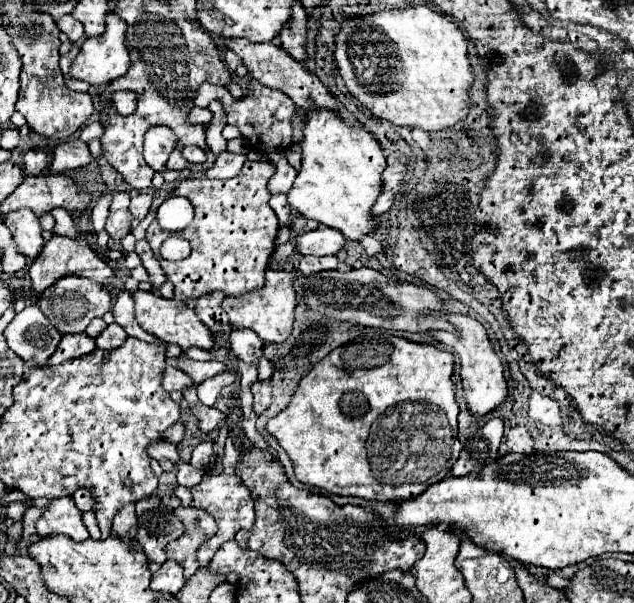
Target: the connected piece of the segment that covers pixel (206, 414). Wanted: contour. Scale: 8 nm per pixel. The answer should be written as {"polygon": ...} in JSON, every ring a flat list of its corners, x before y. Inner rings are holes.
{"polygon":[[193,388,183,390,183,398,189,402,189,408,191,408,193,416,199,420,197,428,199,428,201,432,205,432,205,434,211,434,213,430,217,430,219,424,227,418,227,416,225,416,223,412,219,412,217,408,209,408,209,406,201,404,199,398,197,398,197,392,195,392]]}

